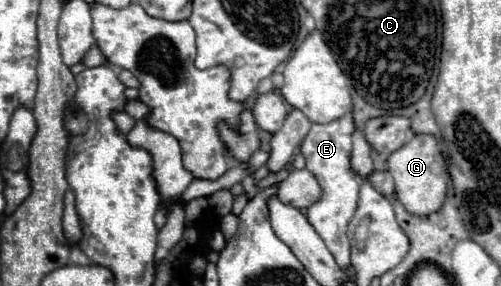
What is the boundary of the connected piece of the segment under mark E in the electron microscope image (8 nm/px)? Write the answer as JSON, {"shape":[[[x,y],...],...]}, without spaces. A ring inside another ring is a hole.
{"shape":[[[332,121],[332,123],[326,123],[326,125],[314,123],[310,133],[306,135],[306,139],[302,141],[300,151],[306,157],[306,169],[310,169],[318,177],[318,183],[322,185],[322,191],[324,191],[322,199],[316,201],[306,211],[306,219],[310,221],[314,231],[322,237],[328,251],[334,255],[336,263],[342,269],[346,269],[350,265],[350,243],[348,243],[348,237],[346,237],[346,227],[348,227],[350,217],[354,215],[356,201],[358,201],[358,191],[360,191],[360,183],[350,169],[352,139],[350,139],[350,135],[340,131],[338,121]]]}

